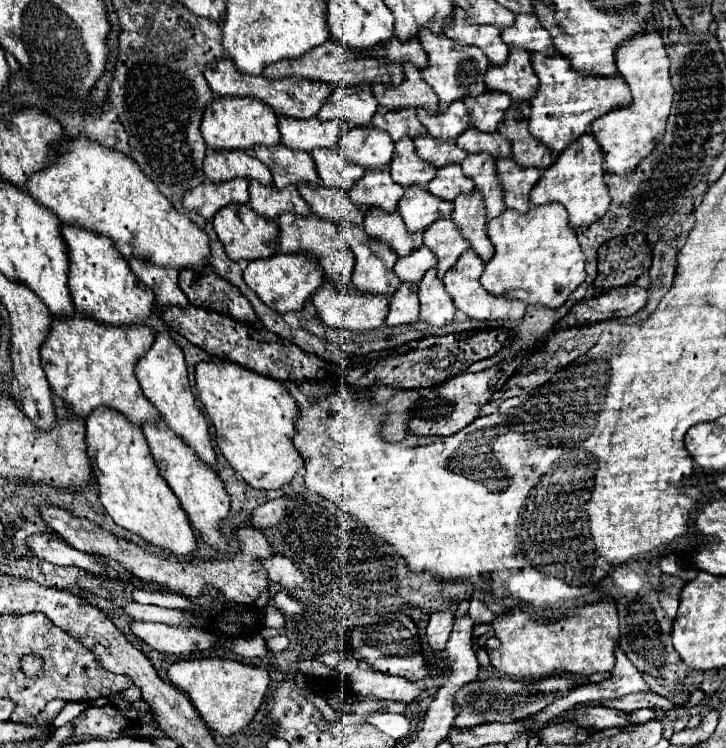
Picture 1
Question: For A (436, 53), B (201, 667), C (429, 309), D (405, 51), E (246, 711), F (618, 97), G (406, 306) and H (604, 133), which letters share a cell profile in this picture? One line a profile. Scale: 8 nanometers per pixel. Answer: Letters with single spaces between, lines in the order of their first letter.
A
B E
C
D
F
G
H

